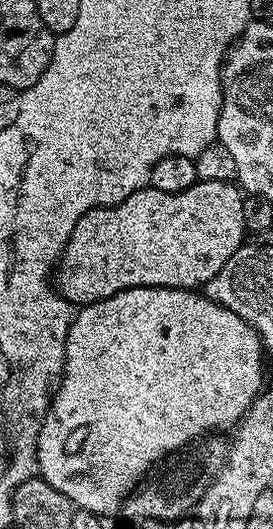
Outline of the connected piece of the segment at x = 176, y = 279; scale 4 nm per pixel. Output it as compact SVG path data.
M197 180L193 186L186 188L186 192L158 192L151 188L145 188L134 192L130 196L126 196L126 200L122 200L116 206L100 206L96 210L88 210L80 217L78 224L74 224L74 230L70 232L68 242L64 245L63 252L60 253L60 260L54 267L54 285L56 291L66 301L72 303L73 307L83 308L92 302L109 298L118 292L129 290L135 286L165 286L166 288L174 288L175 290L203 287L204 283L209 282L222 268L222 264L226 264L226 260L230 260L230 256L234 256L234 252L238 252L238 248L245 245L246 231L242 224L243 199L244 194L236 182L219 182L218 180L201 182Z

